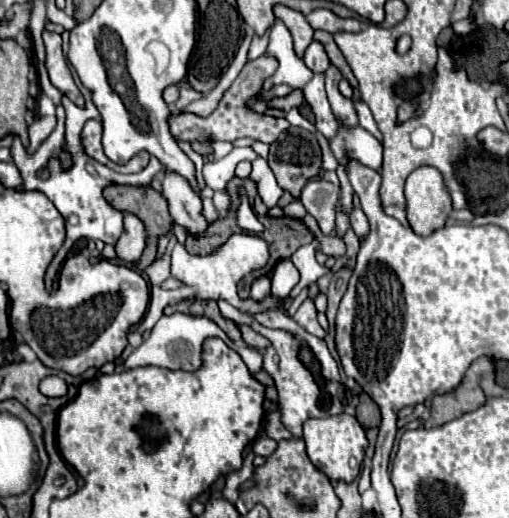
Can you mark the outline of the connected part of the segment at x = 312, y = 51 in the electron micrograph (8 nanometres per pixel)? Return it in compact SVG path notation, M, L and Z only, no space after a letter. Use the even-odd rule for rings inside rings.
M313 41L307 47L303 61L313 73L325 73L327 67L329 67L329 57L327 57L327 53L325 53L325 49L323 49L323 45L319 41Z

